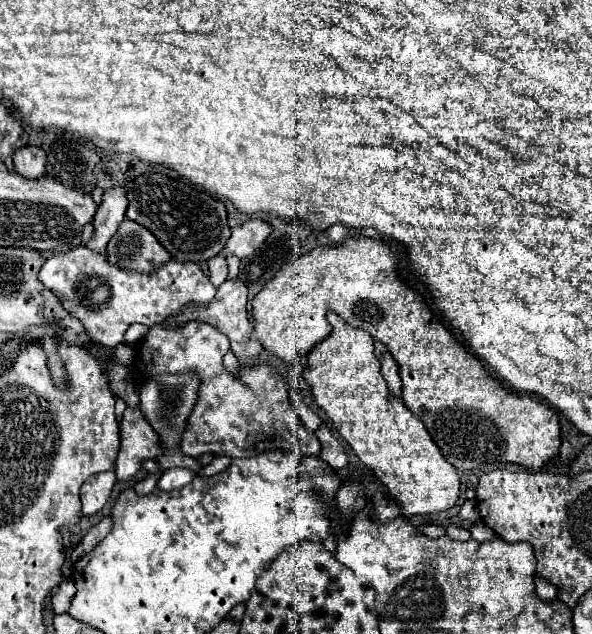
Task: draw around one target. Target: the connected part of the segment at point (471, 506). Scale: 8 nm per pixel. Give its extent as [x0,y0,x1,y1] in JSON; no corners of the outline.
[459,500,479,524]

